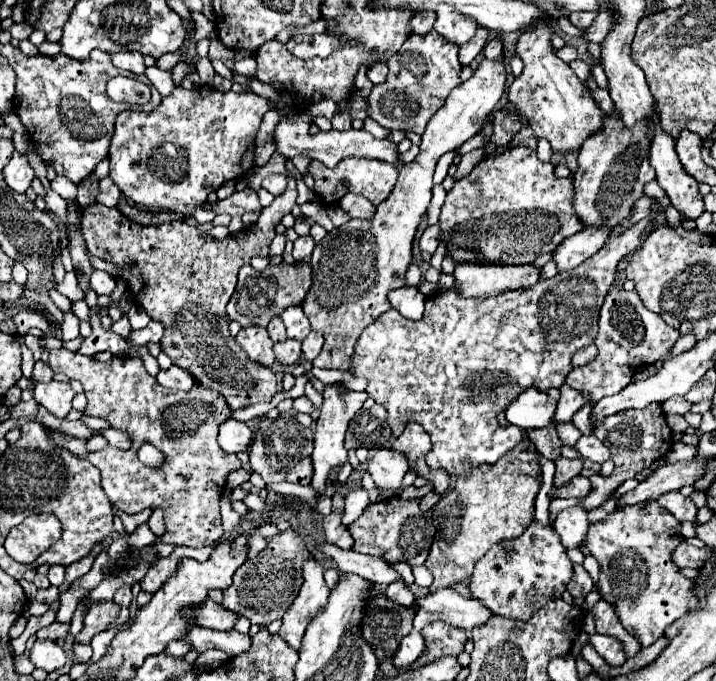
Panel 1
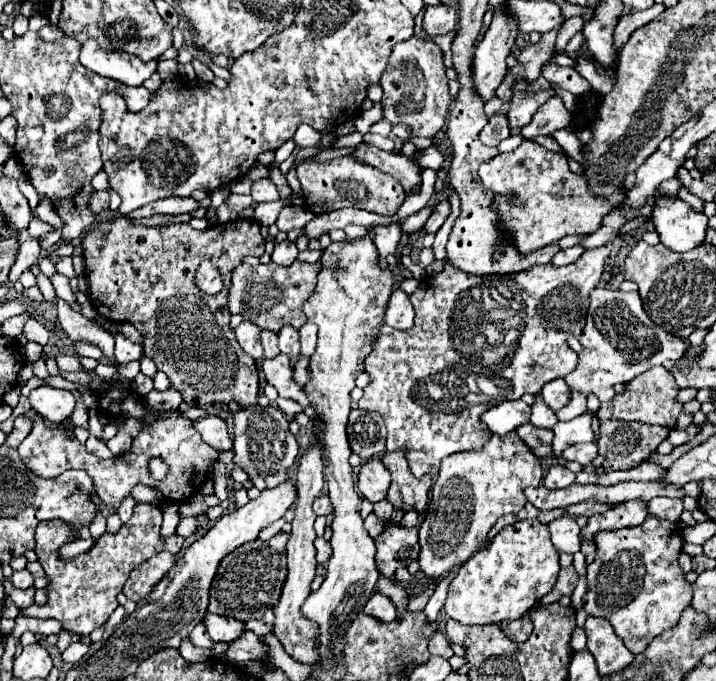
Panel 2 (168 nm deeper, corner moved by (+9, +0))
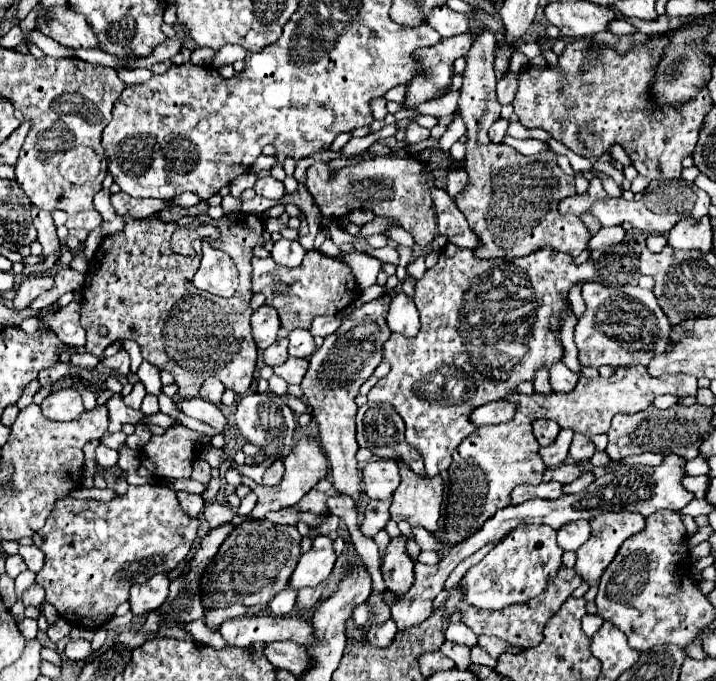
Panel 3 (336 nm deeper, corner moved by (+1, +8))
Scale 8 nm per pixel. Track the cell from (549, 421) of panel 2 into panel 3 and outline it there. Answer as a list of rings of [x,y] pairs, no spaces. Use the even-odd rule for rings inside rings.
[[[537,371],[537,379],[533,381],[533,387],[535,387],[535,393],[541,393],[541,395],[553,393],[549,385],[549,371]]]

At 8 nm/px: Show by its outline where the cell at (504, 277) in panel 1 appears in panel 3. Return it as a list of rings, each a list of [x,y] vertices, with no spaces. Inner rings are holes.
[[[479,25],[471,31],[473,45],[465,55],[467,67],[463,71],[463,87],[459,97],[459,111],[467,127],[467,155],[465,171],[469,173],[467,187],[455,197],[457,207],[469,221],[469,227],[479,237],[479,247],[473,251],[479,259],[497,257],[525,257],[537,249],[551,247],[577,257],[591,239],[585,223],[573,215],[557,215],[557,203],[561,197],[575,193],[571,175],[565,175],[555,163],[553,155],[519,155],[505,143],[493,143],[488,137],[489,127],[500,118],[501,103],[497,101],[493,75],[493,51],[495,35],[487,25]]]

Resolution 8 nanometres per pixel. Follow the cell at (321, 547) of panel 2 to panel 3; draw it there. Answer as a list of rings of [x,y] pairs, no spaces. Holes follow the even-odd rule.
[[[317,535],[313,541],[313,551],[309,555],[301,555],[295,573],[291,575],[291,587],[297,591],[301,587],[315,587],[325,581],[335,565],[335,549],[333,541],[327,535]]]

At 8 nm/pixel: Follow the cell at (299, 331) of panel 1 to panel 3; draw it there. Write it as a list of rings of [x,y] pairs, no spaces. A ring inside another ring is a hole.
[[[293,329],[289,333],[289,355],[307,359],[313,351],[315,351],[315,343],[307,329]]]

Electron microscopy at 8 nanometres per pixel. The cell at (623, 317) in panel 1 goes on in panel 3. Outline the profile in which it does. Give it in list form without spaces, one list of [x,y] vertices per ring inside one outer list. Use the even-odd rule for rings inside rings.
[[[585,283],[581,293],[587,303],[587,311],[575,327],[575,345],[583,367],[599,369],[609,365],[617,369],[633,363],[649,365],[671,347],[671,323],[661,311],[651,289],[635,285],[605,287],[601,283]]]

